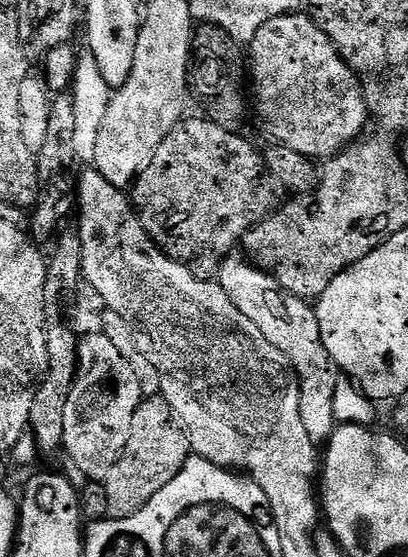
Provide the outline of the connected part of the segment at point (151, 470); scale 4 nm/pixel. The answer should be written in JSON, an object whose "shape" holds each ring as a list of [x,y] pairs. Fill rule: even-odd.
{"shape":[[[161,397],[143,398],[142,404],[136,409],[136,417],[132,417],[132,433],[128,437],[128,445],[116,461],[116,465],[112,465],[112,473],[108,473],[108,477],[104,480],[105,514],[112,519],[123,519],[144,509],[144,505],[148,505],[148,501],[152,501],[152,497],[156,497],[156,493],[160,493],[160,489],[164,489],[164,485],[168,485],[168,481],[172,481],[172,477],[180,473],[180,469],[186,464],[187,459],[191,458],[191,455],[189,438],[168,401]]]}

